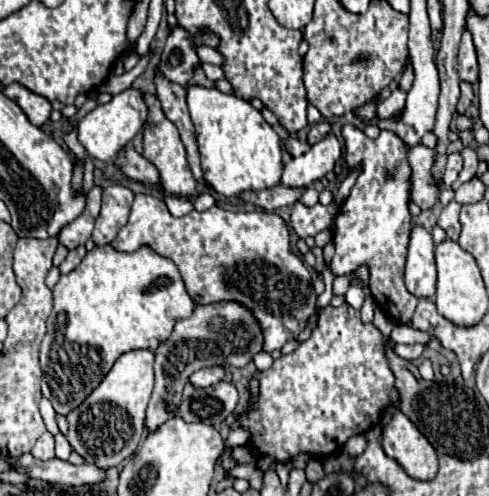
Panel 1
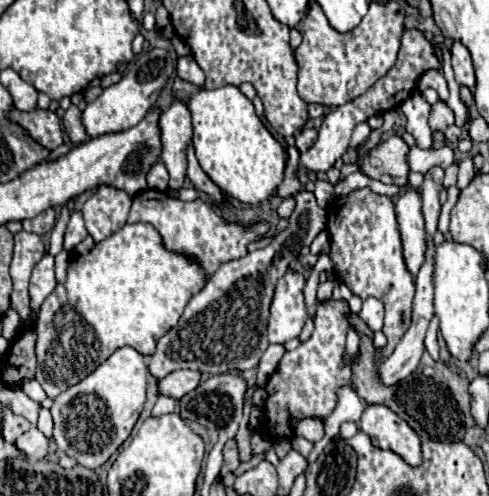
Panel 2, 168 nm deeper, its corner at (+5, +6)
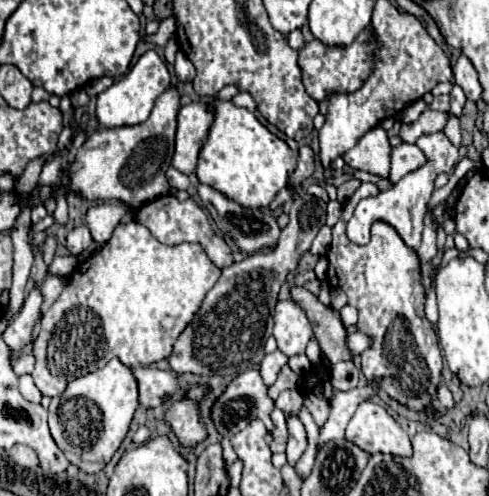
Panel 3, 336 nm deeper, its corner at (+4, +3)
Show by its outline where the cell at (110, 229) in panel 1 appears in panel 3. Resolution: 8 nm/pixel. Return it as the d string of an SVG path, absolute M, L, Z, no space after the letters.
M99 203L89 207L87 211L87 227L91 231L93 241L105 243L111 239L115 227L121 219L131 211L127 203Z

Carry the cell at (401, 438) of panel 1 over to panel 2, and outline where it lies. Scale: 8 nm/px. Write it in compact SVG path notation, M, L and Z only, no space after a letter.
M368 404L360 418L360 430L370 436L372 444L382 450L392 450L410 466L422 462L418 434L390 408L382 404Z

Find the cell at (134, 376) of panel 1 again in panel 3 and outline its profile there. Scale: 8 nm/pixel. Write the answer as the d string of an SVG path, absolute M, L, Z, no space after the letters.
M111 359L105 367L71 381L61 395L51 399L49 429L69 463L79 467L79 471L99 473L125 439L137 407L139 389L133 369L119 359Z

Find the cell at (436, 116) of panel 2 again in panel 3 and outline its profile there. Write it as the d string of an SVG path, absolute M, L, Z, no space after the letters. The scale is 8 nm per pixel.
M425 109L417 121L403 125L401 127L401 139L405 143L415 143L417 137L421 135L429 135L429 133L437 133L443 131L445 125L449 121L449 113L441 113L441 111L433 111L433 109Z

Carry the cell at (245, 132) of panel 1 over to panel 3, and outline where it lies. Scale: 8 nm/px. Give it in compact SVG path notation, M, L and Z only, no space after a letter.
M219 97L209 101L213 123L207 141L199 153L197 179L221 191L243 207L267 207L273 197L289 183L295 169L295 157L289 145L263 127L257 117L245 109Z

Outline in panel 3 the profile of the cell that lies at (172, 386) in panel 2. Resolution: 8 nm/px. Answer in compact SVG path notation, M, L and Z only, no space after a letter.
M135 367L133 369L135 379L139 383L139 401L145 407L159 407L165 401L169 401L177 387L177 375L175 371L159 371L149 367Z

